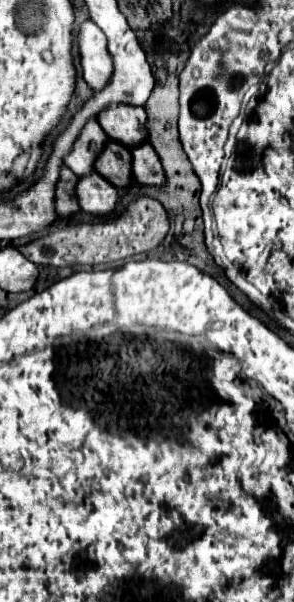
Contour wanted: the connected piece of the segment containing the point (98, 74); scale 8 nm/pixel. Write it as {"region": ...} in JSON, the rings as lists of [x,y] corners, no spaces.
{"region":[[[83,21],[79,27],[79,55],[83,79],[93,91],[101,91],[113,71],[111,57],[107,53],[107,39],[93,21]]]}

